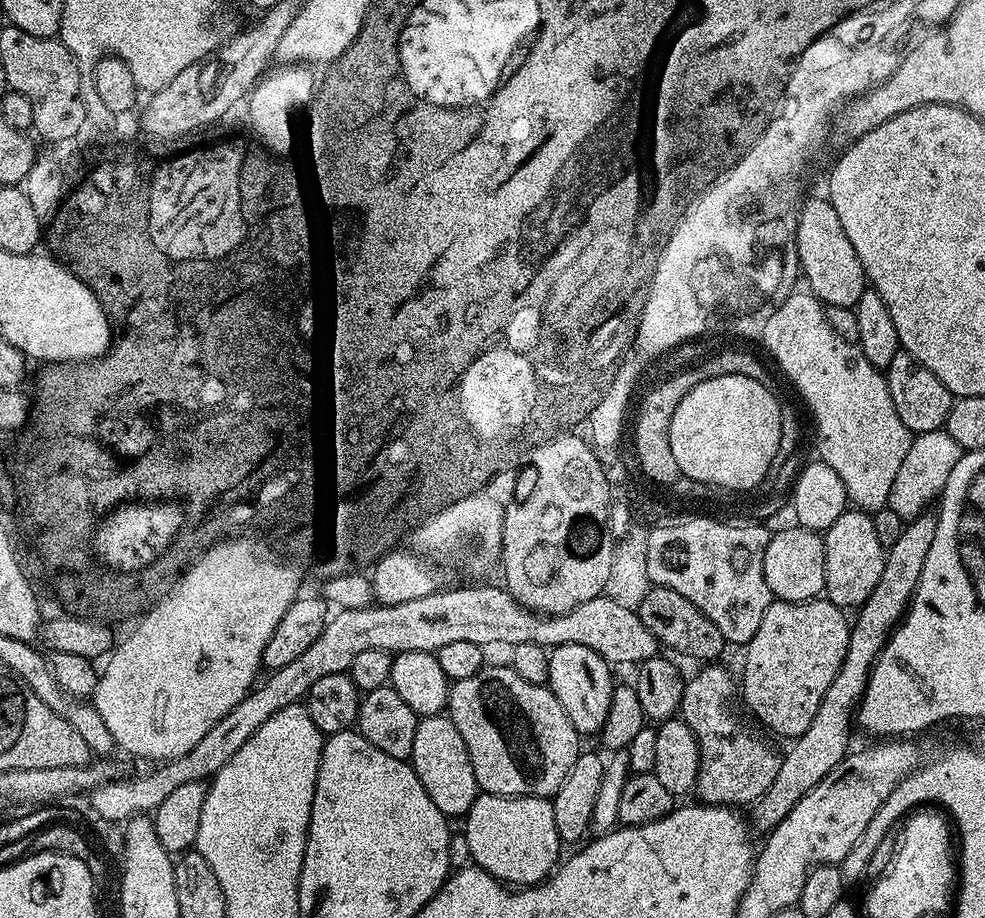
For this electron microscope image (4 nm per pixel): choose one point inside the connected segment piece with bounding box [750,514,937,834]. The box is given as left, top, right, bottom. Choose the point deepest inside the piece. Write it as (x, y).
(824, 744)

